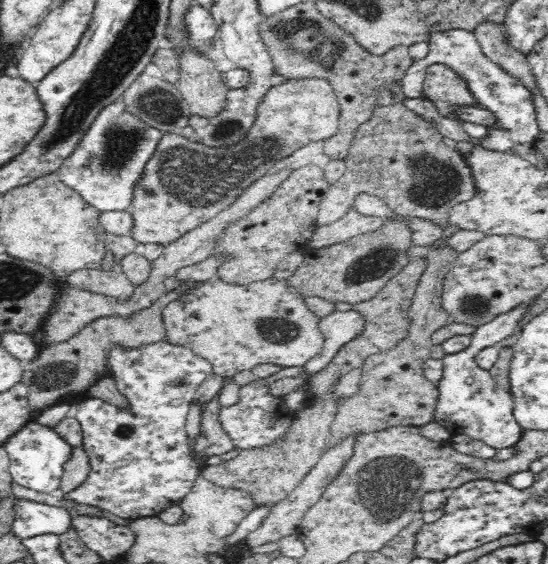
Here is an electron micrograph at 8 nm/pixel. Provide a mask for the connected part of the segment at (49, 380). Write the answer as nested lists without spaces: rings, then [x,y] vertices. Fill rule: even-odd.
[[[177,287],[168,294],[161,294],[154,305],[154,312],[144,312],[138,318],[121,318],[110,316],[98,318],[90,322],[78,334],[66,342],[48,345],[32,362],[22,362],[23,380],[28,389],[29,405],[36,412],[60,403],[60,400],[84,392],[90,388],[100,376],[108,376],[108,350],[114,346],[138,348],[152,342],[166,341],[167,331],[164,325],[162,310],[169,302],[182,294]]]

